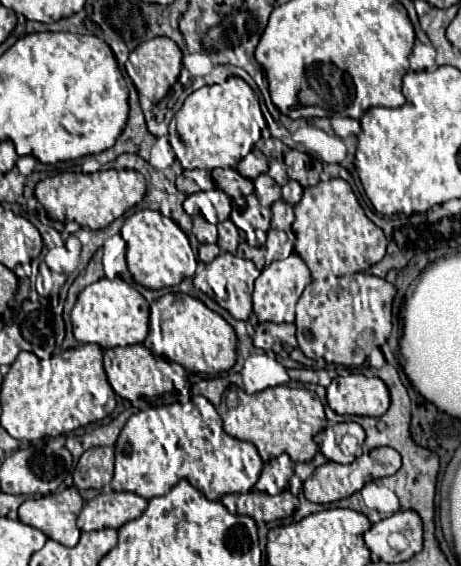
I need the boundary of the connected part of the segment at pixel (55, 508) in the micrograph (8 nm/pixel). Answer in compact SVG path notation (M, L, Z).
M71 487L61 493L23 501L18 509L18 518L41 529L49 539L59 541L65 547L75 547L81 535L75 523L81 507L83 499L79 491Z

